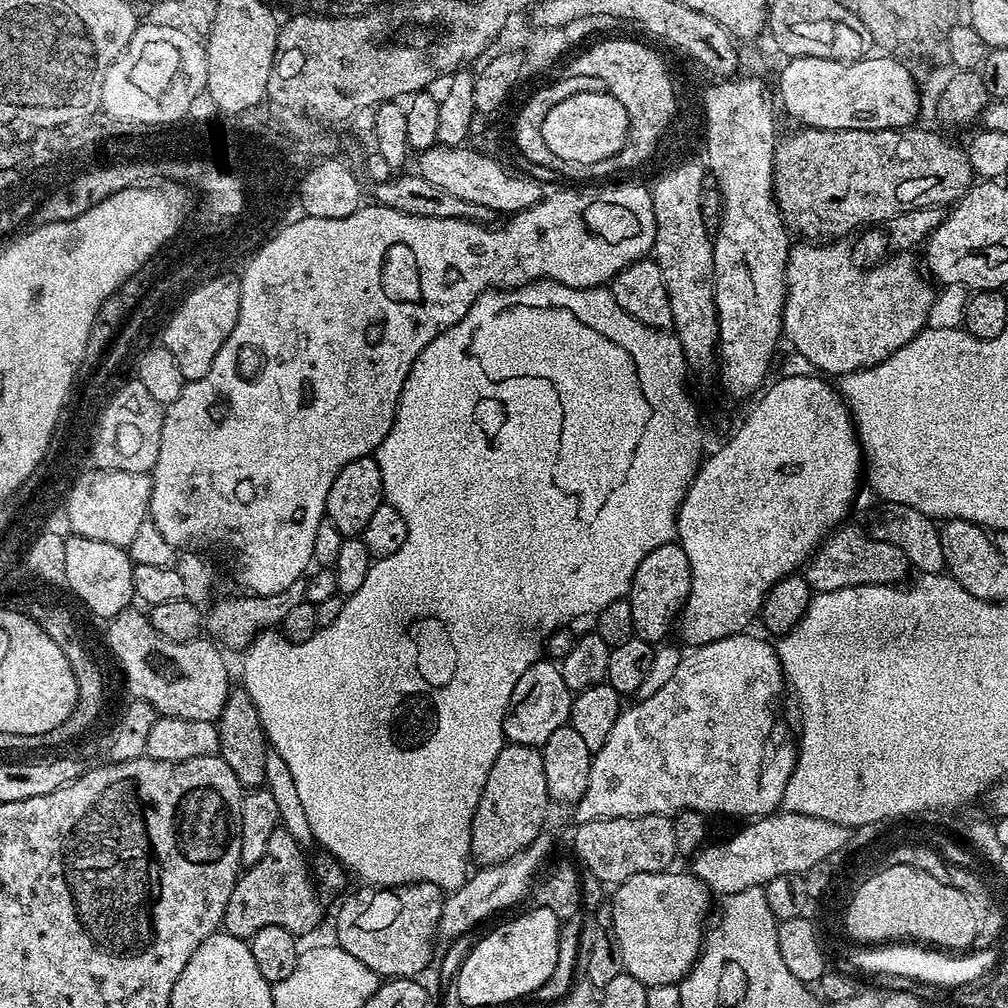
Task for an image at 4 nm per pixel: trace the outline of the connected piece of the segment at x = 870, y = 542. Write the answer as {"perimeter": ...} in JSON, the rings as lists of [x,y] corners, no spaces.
{"perimeter":[[[845,522],[833,531],[832,535],[813,552],[808,563],[802,569],[804,581],[813,593],[833,592],[854,586],[867,584],[886,584],[896,586],[907,572],[910,572],[908,559],[898,546],[890,546],[890,542],[882,542],[869,536],[863,527],[853,522]]]}

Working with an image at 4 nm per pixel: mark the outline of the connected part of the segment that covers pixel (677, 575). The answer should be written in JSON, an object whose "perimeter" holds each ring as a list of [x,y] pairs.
{"perimeter":[[[673,542],[650,550],[642,562],[638,562],[638,570],[632,579],[632,588],[626,599],[633,615],[633,633],[640,640],[664,642],[669,639],[668,631],[673,631],[678,617],[681,615],[684,601],[690,594],[690,558],[686,558],[686,550],[679,543]]]}

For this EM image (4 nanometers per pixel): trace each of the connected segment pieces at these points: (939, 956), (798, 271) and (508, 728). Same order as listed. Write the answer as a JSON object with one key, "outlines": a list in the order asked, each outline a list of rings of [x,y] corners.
{"outlines":[[[[890,942],[877,946],[858,946],[846,954],[849,964],[867,975],[878,973],[897,974],[911,980],[921,981],[924,984],[934,985],[937,988],[953,988],[968,984],[987,972],[999,960],[999,951],[991,947],[983,947],[965,954],[953,954],[938,948],[929,948],[912,942]]],[[[800,242],[797,248],[795,245],[789,251],[788,269],[784,274],[786,291],[783,339],[789,340],[794,351],[809,360],[813,369],[829,377],[836,376],[832,378],[843,378],[849,372],[869,368],[890,358],[894,350],[906,346],[906,342],[910,342],[918,333],[924,331],[930,306],[936,297],[934,287],[932,288],[933,281],[925,275],[922,268],[920,273],[912,255],[911,251],[896,252],[883,262],[873,263],[876,264],[873,268],[859,272],[852,265],[852,256],[844,242]]],[[[541,658],[532,664],[518,678],[518,686],[510,694],[508,709],[504,715],[504,739],[509,744],[521,744],[531,748],[540,748],[554,730],[569,723],[572,714],[573,693],[562,682],[559,667],[547,658]]]]}

